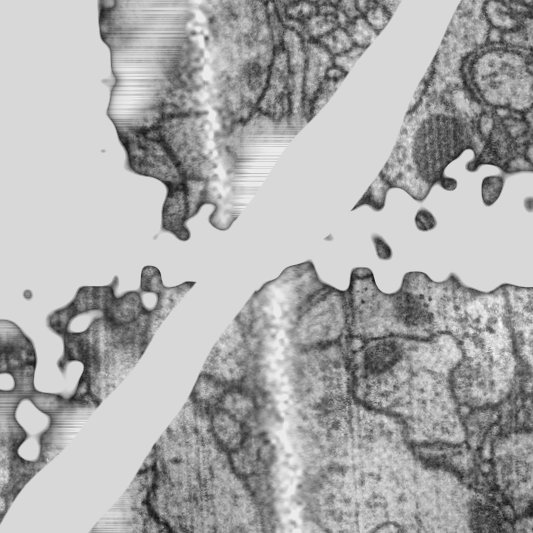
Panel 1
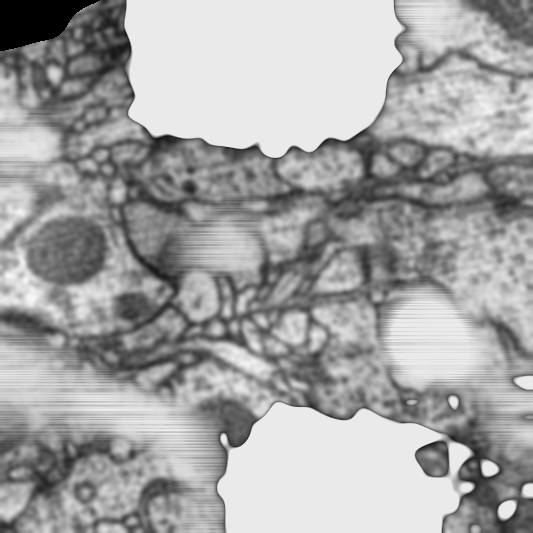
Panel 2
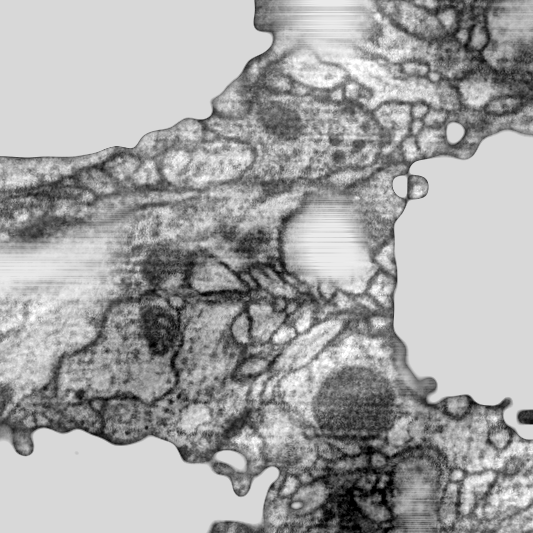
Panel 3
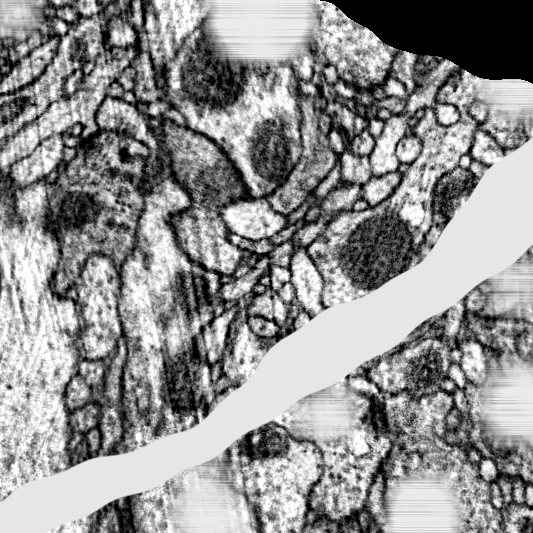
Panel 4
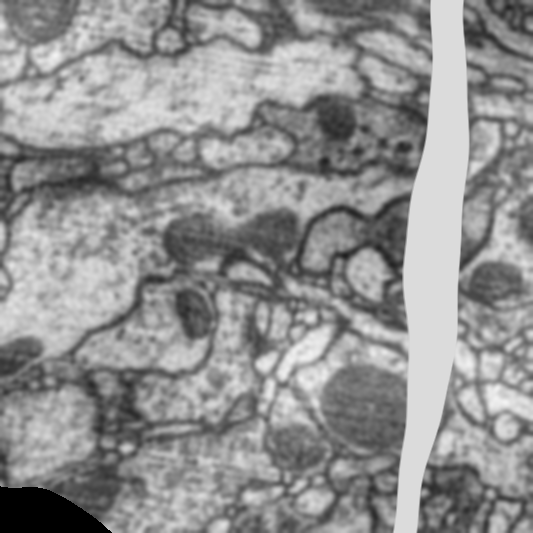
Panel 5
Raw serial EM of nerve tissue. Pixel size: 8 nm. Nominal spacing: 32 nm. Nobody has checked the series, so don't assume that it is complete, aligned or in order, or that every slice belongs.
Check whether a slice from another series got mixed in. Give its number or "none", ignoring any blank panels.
none

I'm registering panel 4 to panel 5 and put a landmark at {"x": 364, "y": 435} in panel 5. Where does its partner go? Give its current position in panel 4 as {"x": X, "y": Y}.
{"x": 399, "y": 262}

